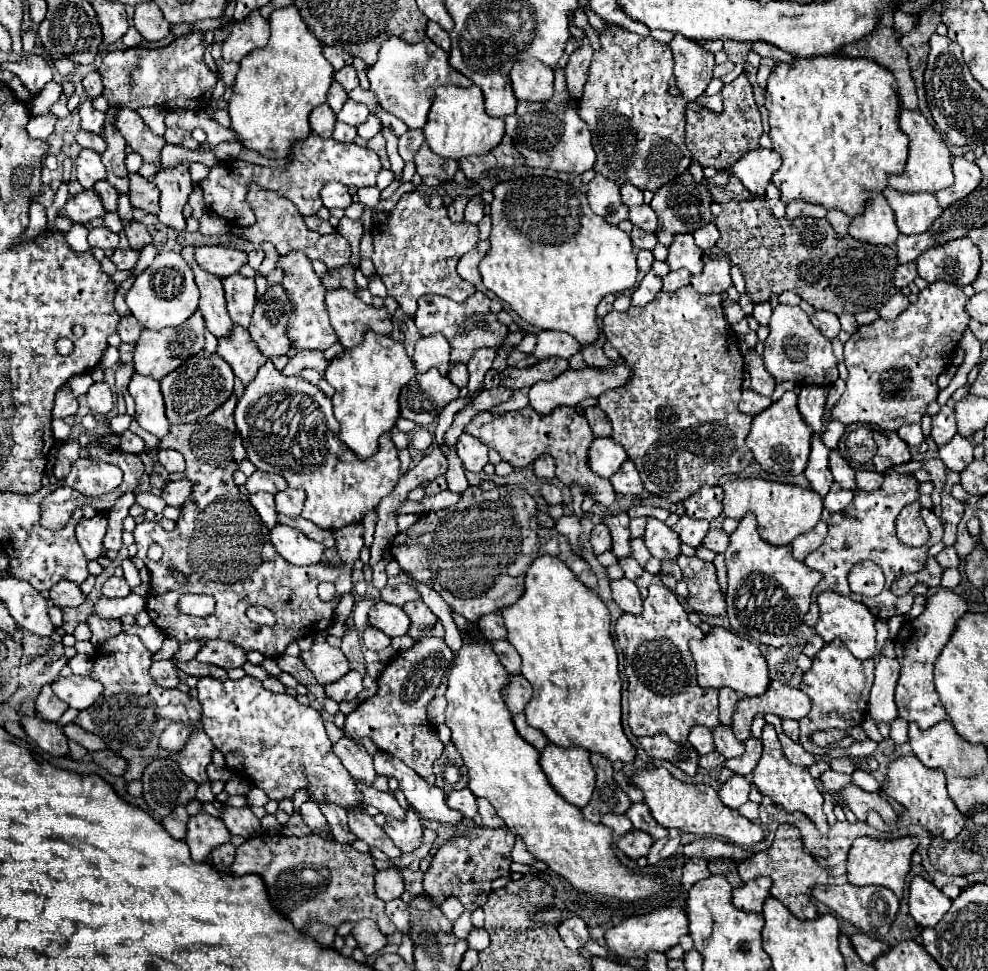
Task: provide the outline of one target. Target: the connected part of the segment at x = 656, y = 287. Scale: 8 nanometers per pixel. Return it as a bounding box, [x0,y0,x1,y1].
[631,271,661,305]

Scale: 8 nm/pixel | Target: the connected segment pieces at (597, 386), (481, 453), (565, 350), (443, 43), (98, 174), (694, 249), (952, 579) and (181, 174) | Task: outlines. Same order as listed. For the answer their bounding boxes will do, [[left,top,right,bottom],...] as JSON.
[[529,365,629,415],[457,433,489,471],[516,331,581,369],[427,21,451,51],[75,149,105,189],[667,233,701,275],[941,569,961,589],[153,165,193,231]]

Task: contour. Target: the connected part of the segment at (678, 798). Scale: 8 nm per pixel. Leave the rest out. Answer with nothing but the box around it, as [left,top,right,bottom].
[631,767,763,845]

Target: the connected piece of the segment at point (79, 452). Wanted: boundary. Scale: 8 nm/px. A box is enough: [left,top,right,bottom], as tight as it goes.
[55,440,89,479]

